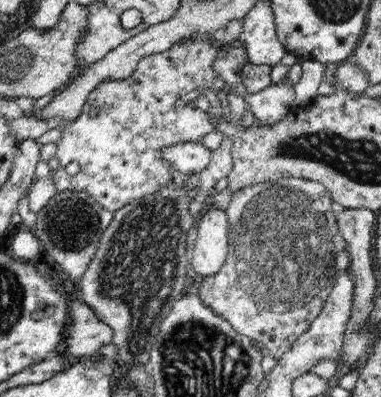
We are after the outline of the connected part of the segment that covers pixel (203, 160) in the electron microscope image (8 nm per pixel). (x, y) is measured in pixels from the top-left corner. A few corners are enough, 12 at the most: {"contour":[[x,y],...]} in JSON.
{"contour":[[182,141],[164,147],[161,156],[178,172],[200,174],[211,151]]}

